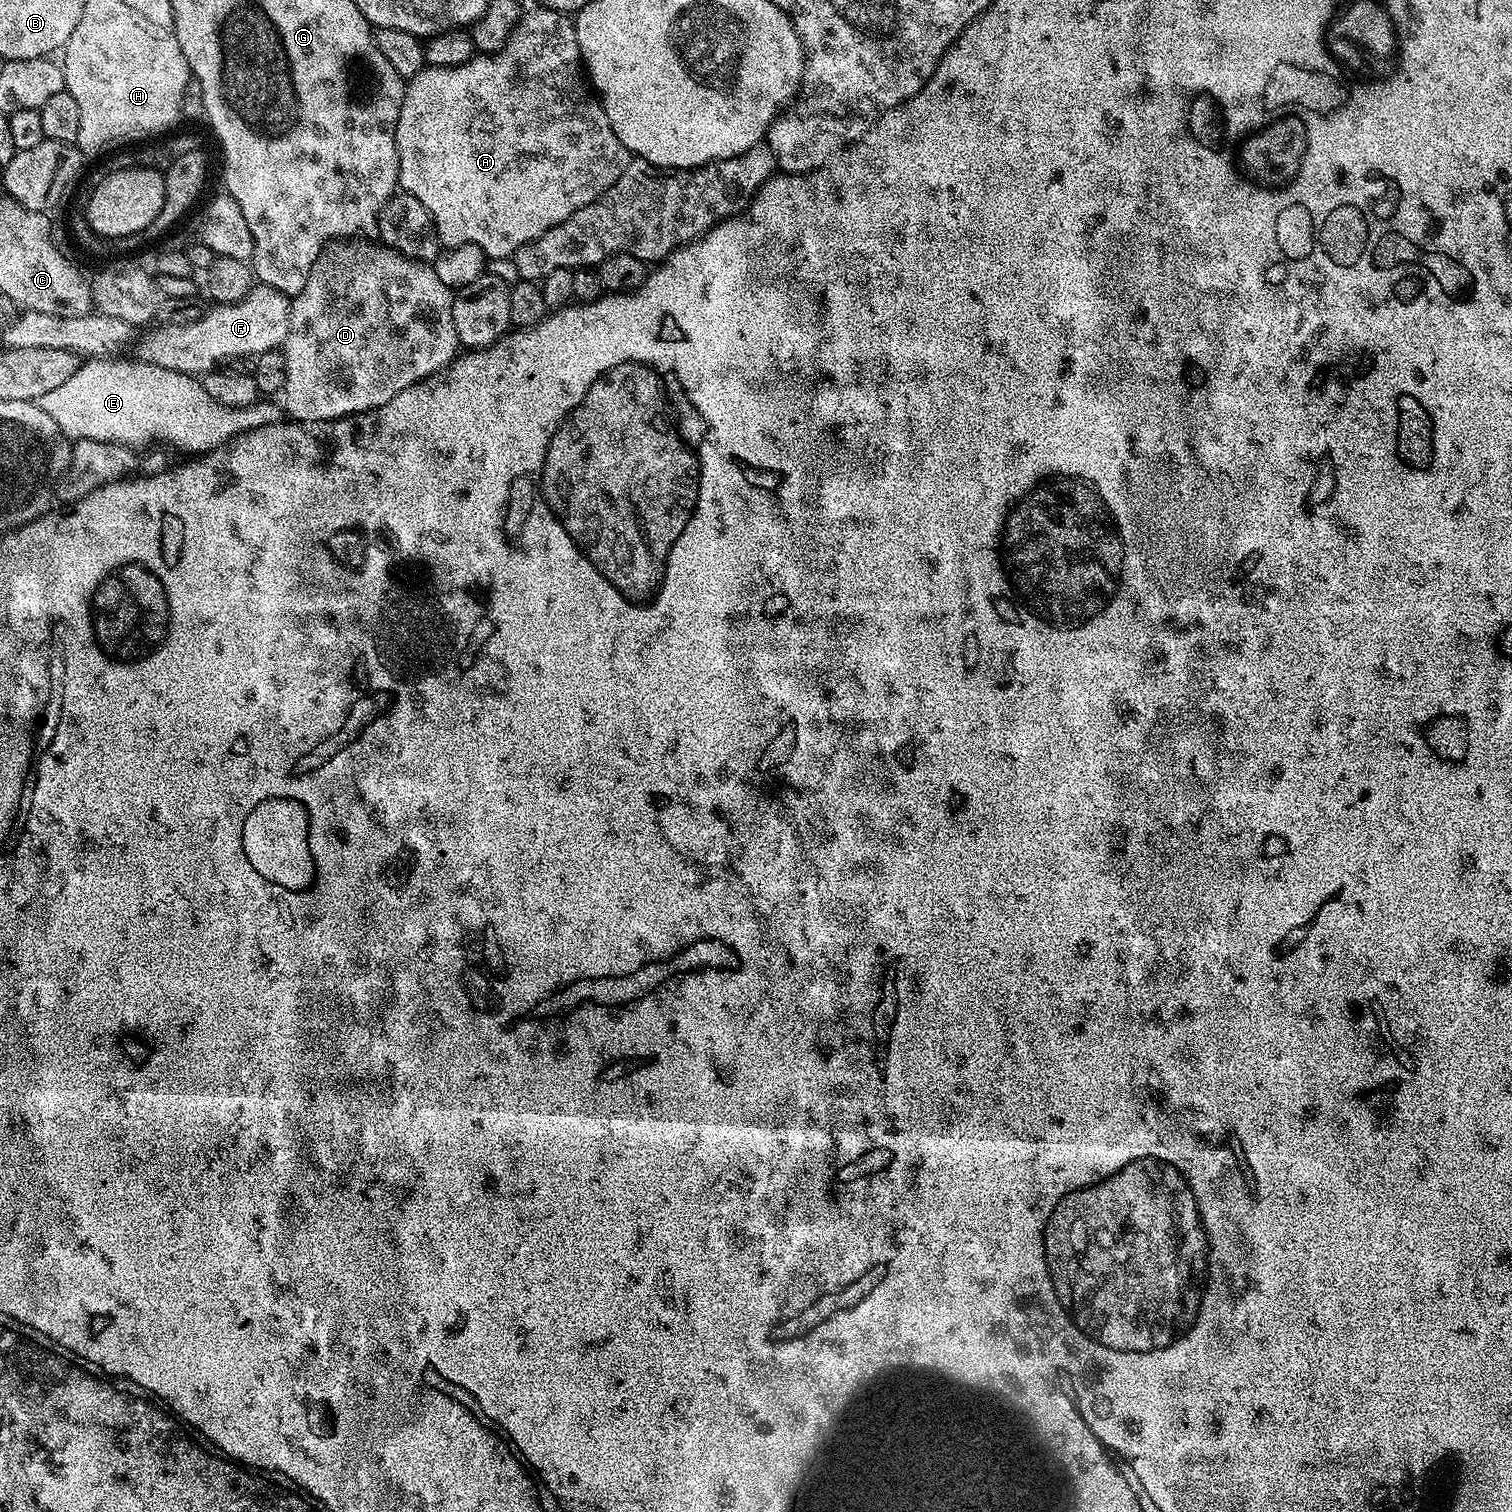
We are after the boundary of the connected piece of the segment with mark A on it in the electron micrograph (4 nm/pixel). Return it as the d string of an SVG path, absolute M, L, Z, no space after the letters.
M543 6L537 12L525 11L517 20L508 41L497 52L476 54L465 64L456 68L425 68L405 83L402 106L396 123L396 157L400 167L398 184L407 195L413 196L432 215L436 226L436 235L445 245L473 244L478 246L485 257L500 260L503 256L515 257L517 250L531 240L537 240L546 230L550 230L558 222L570 218L582 206L590 206L590 202L600 200L614 182L626 171L629 171L630 153L626 146L614 134L610 122L604 113L599 99L594 95L585 73L582 71L580 47L576 25L571 15L555 12Z

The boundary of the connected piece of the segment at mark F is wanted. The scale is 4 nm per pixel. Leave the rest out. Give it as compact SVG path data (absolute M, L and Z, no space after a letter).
M263 286L253 287L252 291L248 293L247 296L244 296L237 302L237 304L218 304L212 307L209 307L209 312L205 316L200 316L197 320L192 320L189 324L164 324L161 328L153 327L151 330L153 332L148 332L140 340L140 345L137 346L136 352L141 361L146 364L157 364L163 368L169 368L175 372L184 372L187 376L199 377L201 374L208 374L213 370L219 369L221 366L227 365L224 364L227 360L236 360L239 356L249 356L249 358L255 358L260 355L261 352L269 351L273 346L279 345L282 340L282 325L286 320L286 308L285 305L280 305L282 303L282 297L279 292L275 292L273 288L265 288Z

